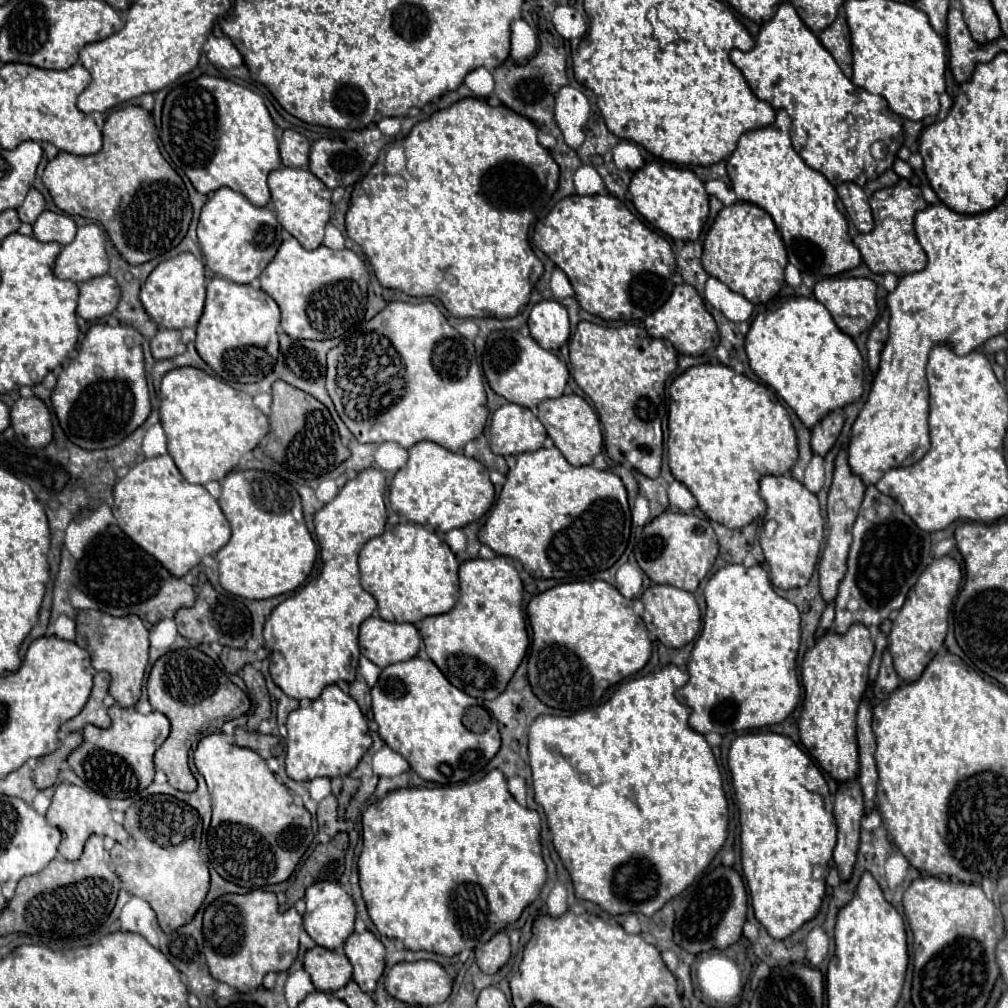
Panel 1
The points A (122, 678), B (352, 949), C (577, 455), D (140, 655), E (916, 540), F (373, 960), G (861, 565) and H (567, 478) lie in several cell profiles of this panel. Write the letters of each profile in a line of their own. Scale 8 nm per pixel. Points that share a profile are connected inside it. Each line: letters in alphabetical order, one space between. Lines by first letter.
A D
B F
C
E G
H

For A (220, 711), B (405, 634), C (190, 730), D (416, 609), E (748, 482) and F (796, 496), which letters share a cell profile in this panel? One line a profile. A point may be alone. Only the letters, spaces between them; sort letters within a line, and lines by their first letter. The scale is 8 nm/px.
A C
B
D
E
F

